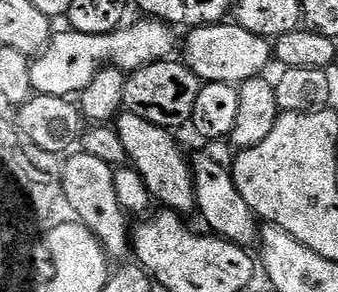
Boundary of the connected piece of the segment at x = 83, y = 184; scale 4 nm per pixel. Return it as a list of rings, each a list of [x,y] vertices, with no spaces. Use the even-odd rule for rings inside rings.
[[[82,149],[75,152],[76,155],[68,154],[61,163],[61,171],[63,169],[62,198],[67,198],[67,203],[71,206],[72,213],[75,214],[72,216],[91,230],[93,237],[97,237],[97,241],[108,256],[112,260],[119,258],[122,260],[124,258],[122,255],[126,251],[128,254],[129,251],[129,223],[127,227],[124,209],[117,201],[117,189],[113,189],[115,167],[85,153]]]

